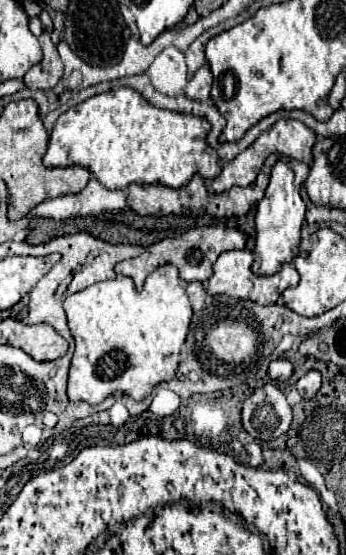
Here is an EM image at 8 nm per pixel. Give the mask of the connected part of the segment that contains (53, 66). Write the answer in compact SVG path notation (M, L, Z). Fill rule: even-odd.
M43 32L39 36L41 48L43 48L43 60L37 66L31 66L31 70L25 74L25 86L33 90L53 90L57 82L63 76L63 62L57 54L55 44L51 42L49 34Z

